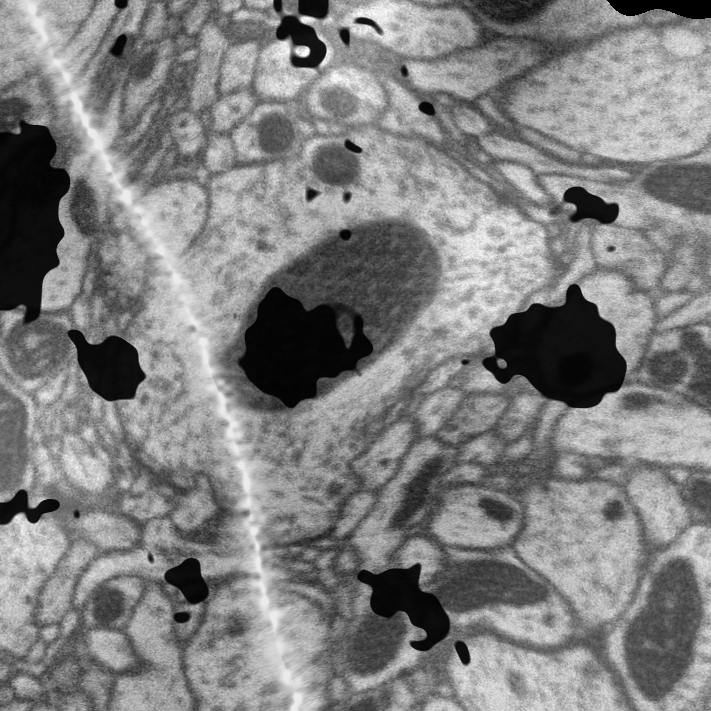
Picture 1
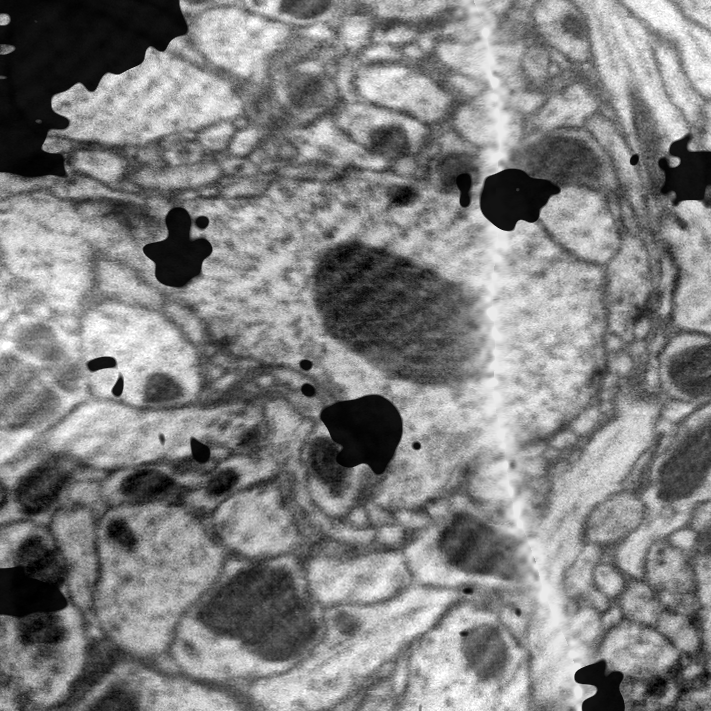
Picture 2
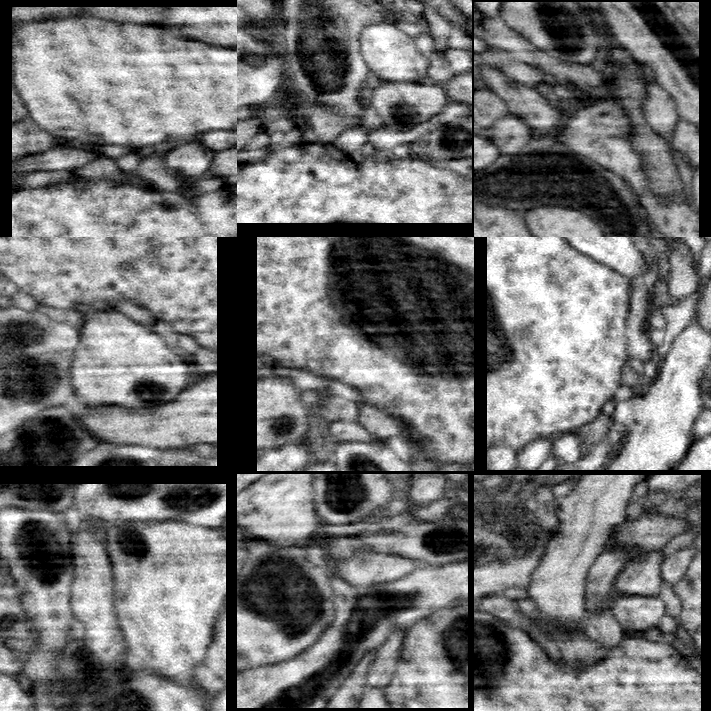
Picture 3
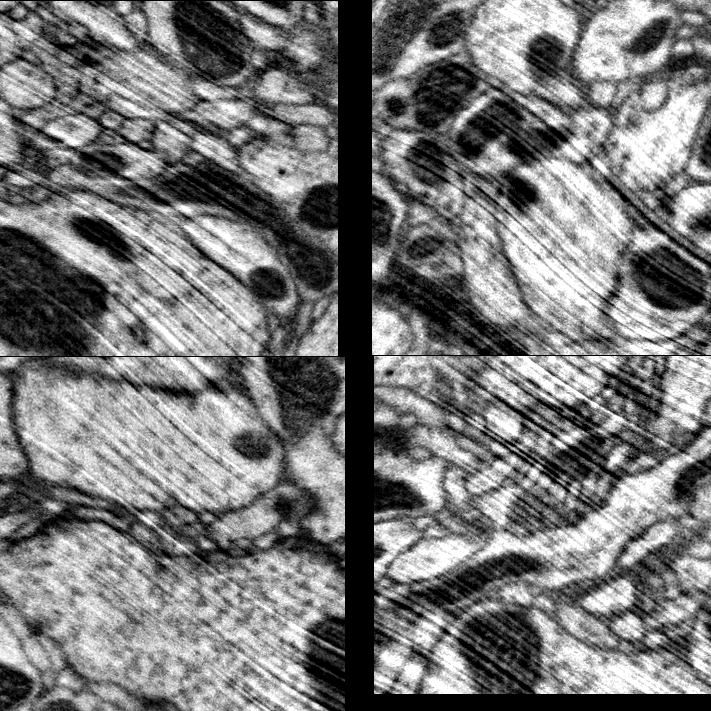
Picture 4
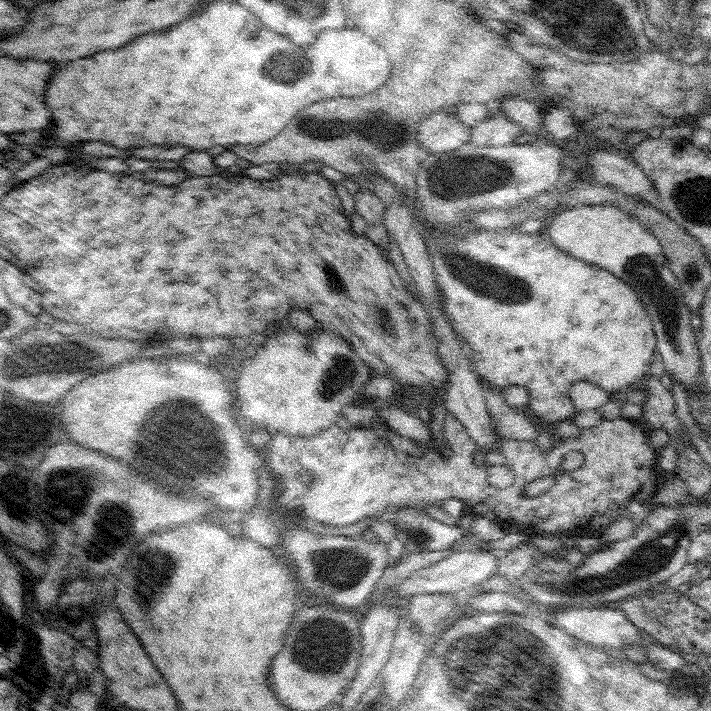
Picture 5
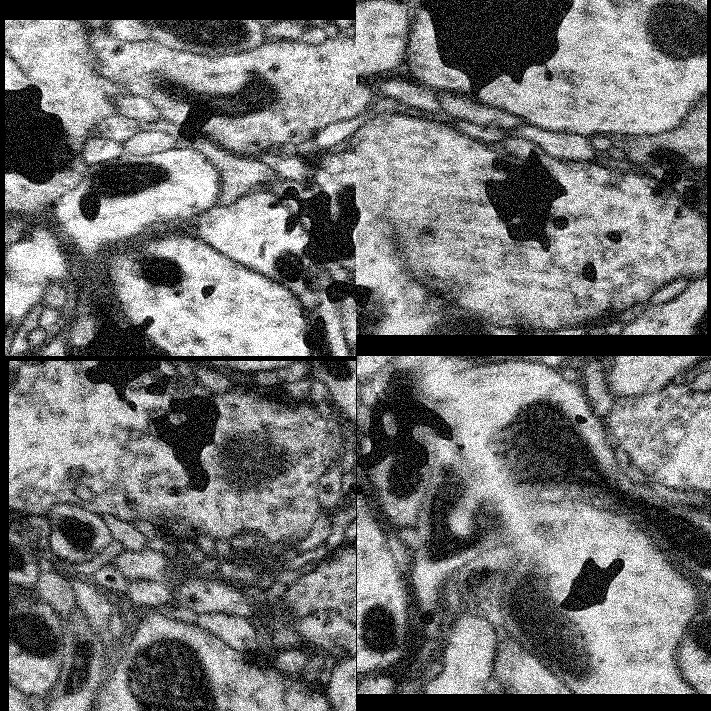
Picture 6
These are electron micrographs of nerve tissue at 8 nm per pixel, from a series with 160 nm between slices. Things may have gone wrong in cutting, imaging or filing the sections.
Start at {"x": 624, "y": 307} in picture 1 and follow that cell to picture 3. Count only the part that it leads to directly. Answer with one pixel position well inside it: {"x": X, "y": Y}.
{"x": 119, "y": 363}

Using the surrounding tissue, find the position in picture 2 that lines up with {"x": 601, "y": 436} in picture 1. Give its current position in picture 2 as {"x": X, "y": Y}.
{"x": 125, "y": 443}

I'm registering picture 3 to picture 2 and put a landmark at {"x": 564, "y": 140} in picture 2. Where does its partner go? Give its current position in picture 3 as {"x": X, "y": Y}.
{"x": 554, "y": 159}

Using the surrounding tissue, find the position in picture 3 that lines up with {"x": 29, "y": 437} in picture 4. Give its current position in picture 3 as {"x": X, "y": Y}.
{"x": 45, "y": 90}

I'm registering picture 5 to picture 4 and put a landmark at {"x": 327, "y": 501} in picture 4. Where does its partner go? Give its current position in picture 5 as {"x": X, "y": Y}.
{"x": 333, "y": 122}

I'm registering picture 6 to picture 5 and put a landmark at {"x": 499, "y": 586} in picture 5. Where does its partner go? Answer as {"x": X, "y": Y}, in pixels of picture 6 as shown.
{"x": 153, "y": 577}

